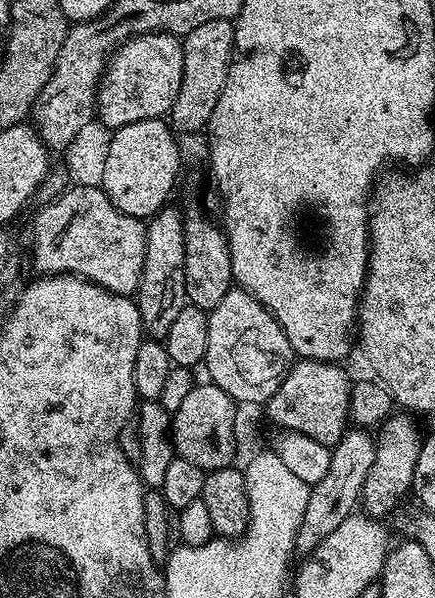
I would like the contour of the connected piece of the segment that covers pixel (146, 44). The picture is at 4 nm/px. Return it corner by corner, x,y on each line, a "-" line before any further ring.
150,31
147,35
132,35
109,56
98,80
98,106
96,115
104,126
117,129
124,125
132,125
136,121
161,119
169,116
172,105
176,101
176,93
180,93
180,81
184,73
184,57
182,56
182,39
170,35
167,31

